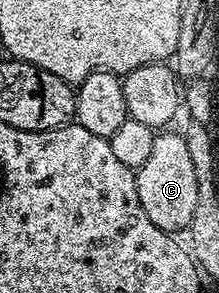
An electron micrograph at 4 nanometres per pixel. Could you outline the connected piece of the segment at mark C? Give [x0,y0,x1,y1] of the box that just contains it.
[135,132,198,232]

